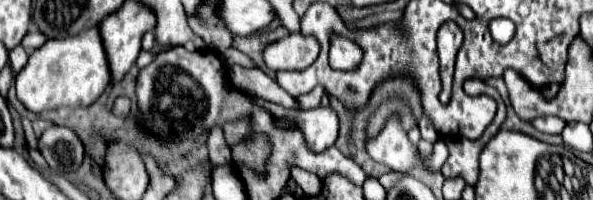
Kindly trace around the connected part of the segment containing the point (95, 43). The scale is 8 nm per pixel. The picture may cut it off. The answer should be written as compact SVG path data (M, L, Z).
M99 26L87 28L75 36L51 38L41 48L37 48L27 66L17 74L17 98L31 112L53 110L59 106L69 108L87 108L91 106L111 84L111 70Z

